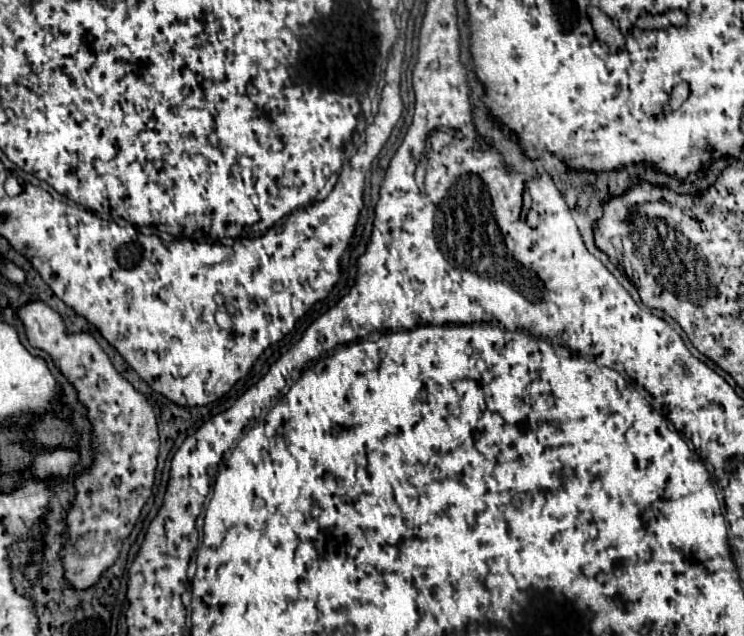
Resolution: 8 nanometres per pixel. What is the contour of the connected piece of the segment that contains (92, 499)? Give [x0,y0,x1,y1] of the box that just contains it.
[19,301,159,589]

